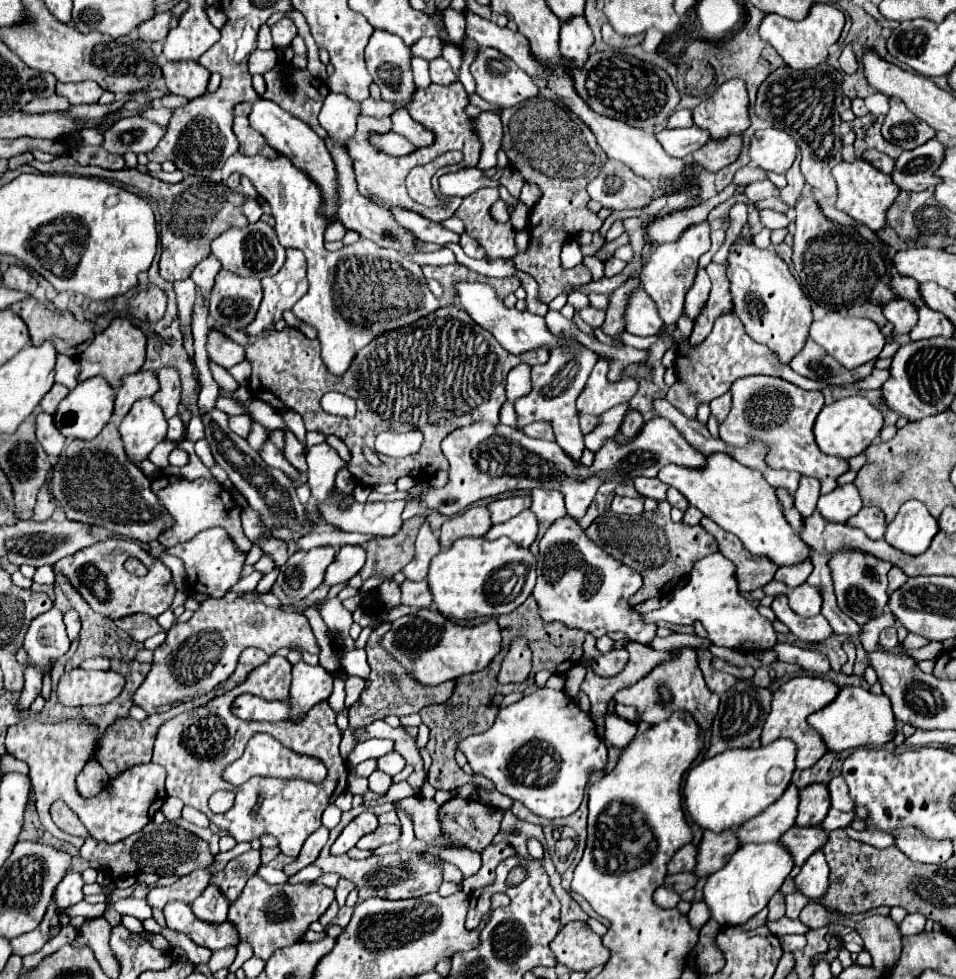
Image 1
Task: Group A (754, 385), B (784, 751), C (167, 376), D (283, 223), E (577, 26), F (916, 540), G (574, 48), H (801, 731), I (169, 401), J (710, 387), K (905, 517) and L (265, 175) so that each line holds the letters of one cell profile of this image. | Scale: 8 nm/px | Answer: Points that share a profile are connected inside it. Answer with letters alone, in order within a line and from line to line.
A
B
C I
D L
E G
F K
H
J

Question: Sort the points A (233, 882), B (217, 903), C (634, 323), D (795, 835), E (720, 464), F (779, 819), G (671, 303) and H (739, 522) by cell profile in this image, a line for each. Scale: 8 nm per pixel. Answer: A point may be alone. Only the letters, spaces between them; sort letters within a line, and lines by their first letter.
A
B
C
D
E H
F
G

